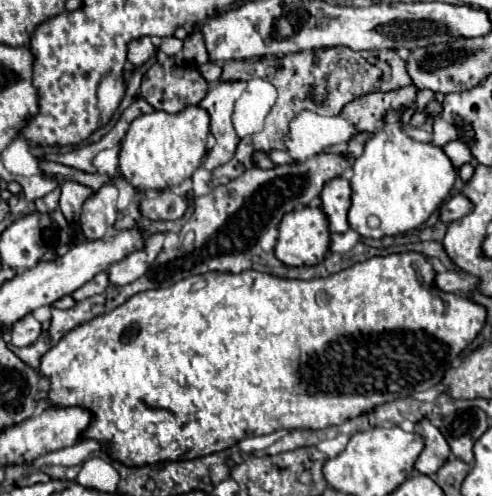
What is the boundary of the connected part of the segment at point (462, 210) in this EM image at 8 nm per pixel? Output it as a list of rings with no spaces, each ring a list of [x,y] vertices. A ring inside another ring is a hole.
[[[456,194],[456,196],[452,196],[448,202],[444,202],[440,206],[440,218],[444,222],[454,222],[454,220],[470,214],[472,210],[474,210],[472,202],[464,194]]]

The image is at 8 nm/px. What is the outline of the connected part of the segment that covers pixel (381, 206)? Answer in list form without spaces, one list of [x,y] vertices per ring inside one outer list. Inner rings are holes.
[[[388,110],[382,118],[382,128],[376,130],[364,146],[364,154],[354,162],[352,170],[354,176],[350,180],[352,186],[352,206],[348,212],[348,222],[350,226],[362,236],[362,238],[384,238],[384,236],[396,236],[396,234],[405,234],[408,230],[418,228],[424,224],[434,210],[446,200],[450,194],[458,170],[446,156],[446,152],[432,144],[432,142],[418,142],[410,138],[402,130],[402,110]]]

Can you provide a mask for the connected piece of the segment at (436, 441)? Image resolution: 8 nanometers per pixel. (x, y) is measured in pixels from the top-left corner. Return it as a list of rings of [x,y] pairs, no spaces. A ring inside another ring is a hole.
[[[420,420],[414,428],[422,438],[424,438],[424,450],[422,454],[418,456],[414,468],[420,472],[420,474],[426,474],[426,476],[432,476],[450,456],[450,446],[448,442],[444,440],[444,436],[440,434],[440,430],[430,422],[430,420]]]

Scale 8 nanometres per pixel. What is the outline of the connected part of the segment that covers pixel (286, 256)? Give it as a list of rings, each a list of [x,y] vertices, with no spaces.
[[[302,208],[296,212],[288,212],[282,218],[278,230],[280,230],[280,234],[278,234],[278,244],[274,248],[274,254],[286,266],[316,266],[324,260],[324,256],[330,248],[328,218],[320,208]]]

